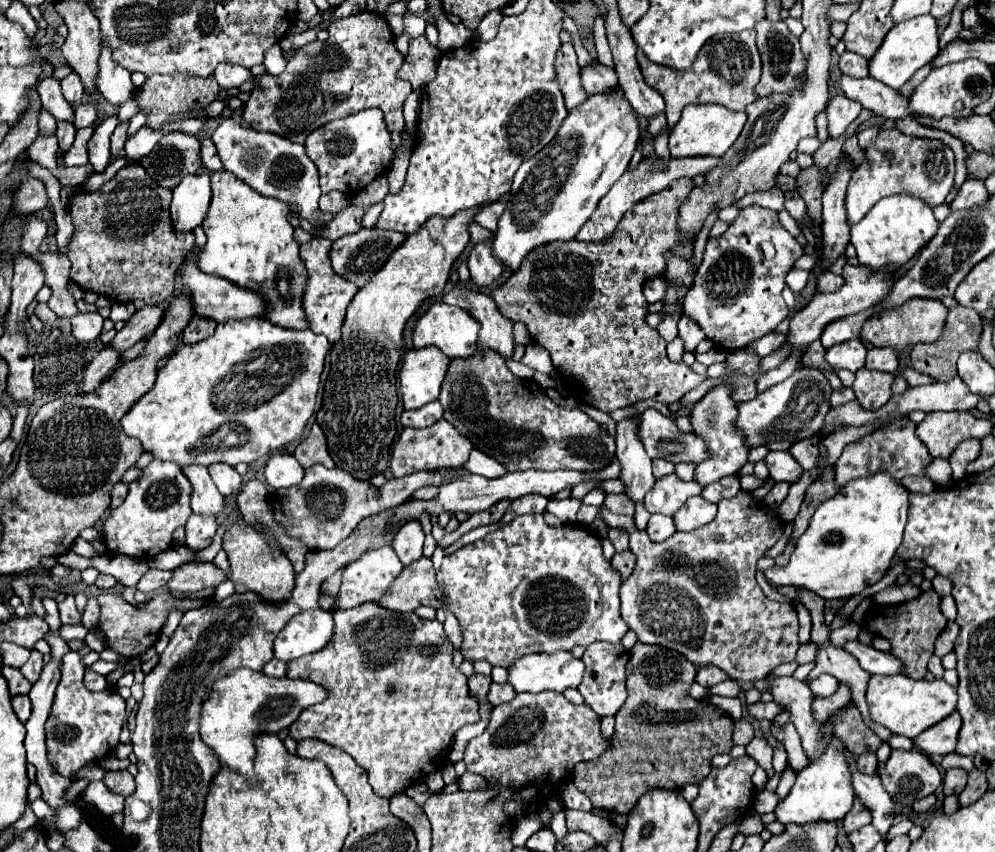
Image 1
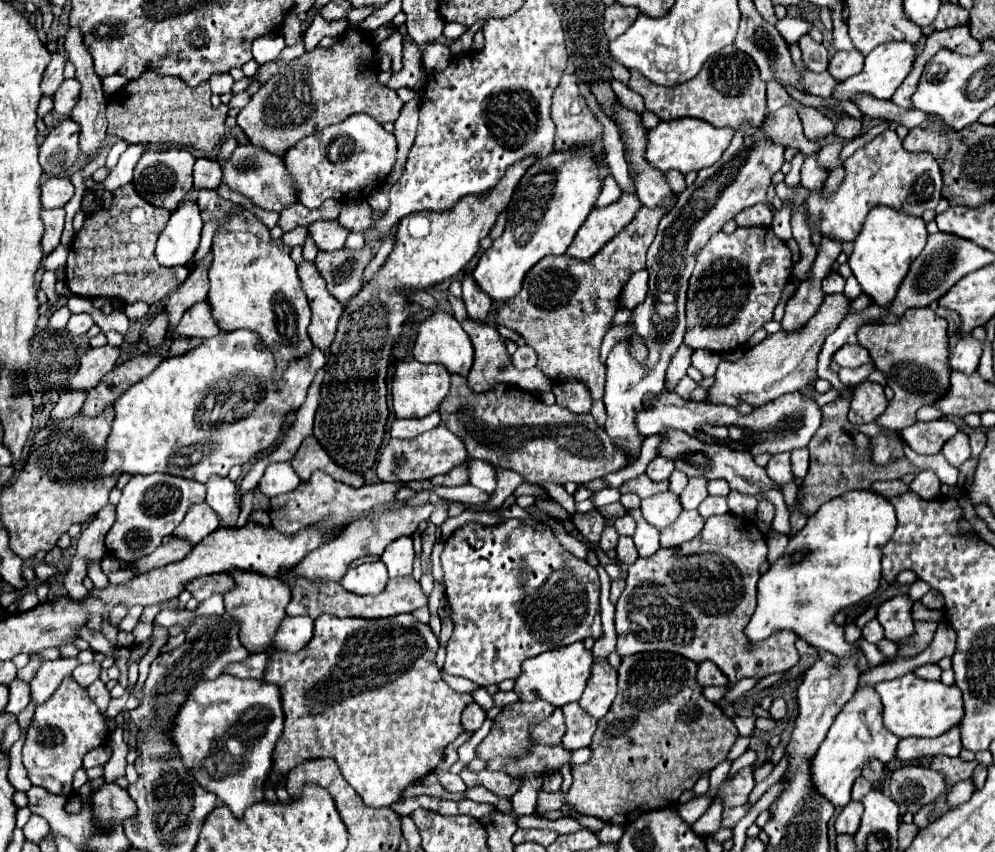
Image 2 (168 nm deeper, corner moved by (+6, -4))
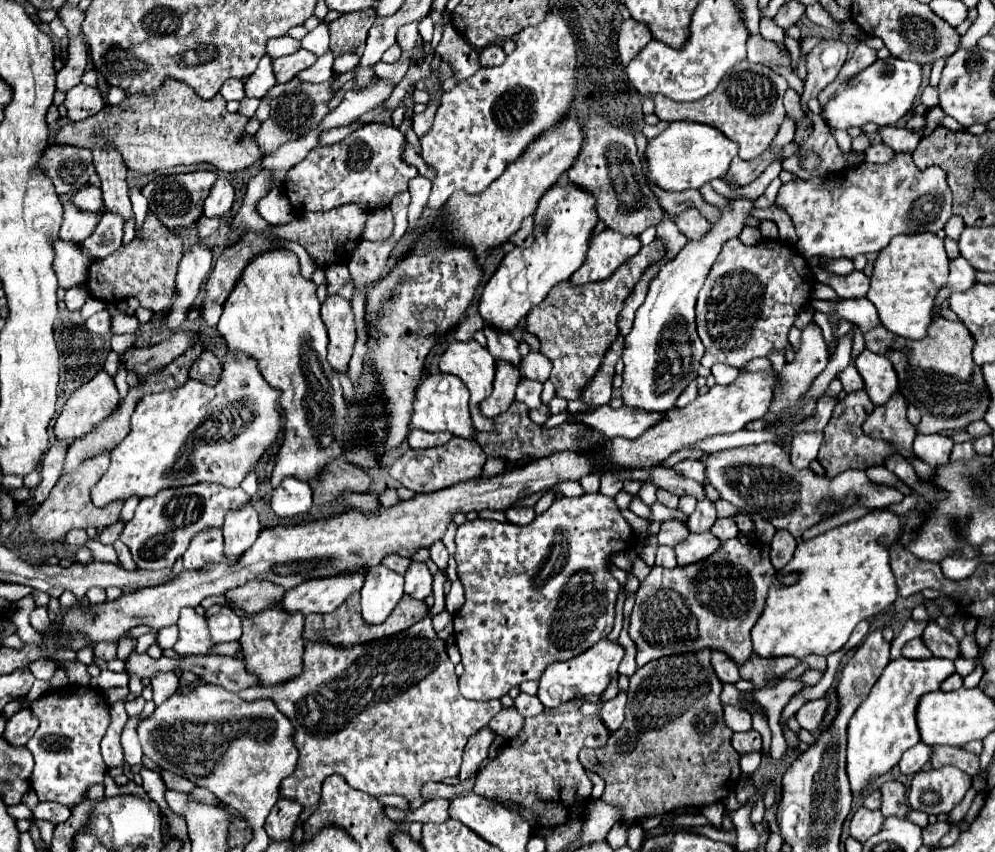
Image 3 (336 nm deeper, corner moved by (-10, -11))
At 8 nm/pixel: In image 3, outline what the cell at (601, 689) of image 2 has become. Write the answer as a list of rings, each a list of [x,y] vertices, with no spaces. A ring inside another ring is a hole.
[[[618,693],[614,699],[610,699],[602,705],[600,719],[608,731],[620,729],[620,725],[624,721],[624,705],[626,705],[626,693]]]

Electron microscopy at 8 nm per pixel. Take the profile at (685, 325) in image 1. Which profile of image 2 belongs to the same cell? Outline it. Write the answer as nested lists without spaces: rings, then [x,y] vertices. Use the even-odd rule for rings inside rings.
[[[682,344],[678,350],[676,350],[676,356],[672,356],[672,360],[670,360],[670,366],[668,366],[668,372],[666,372],[666,386],[668,386],[668,390],[674,390],[674,386],[676,386],[676,382],[682,378],[682,376],[686,376],[686,368],[690,366],[690,358],[692,358],[692,348],[688,348],[686,344]]]

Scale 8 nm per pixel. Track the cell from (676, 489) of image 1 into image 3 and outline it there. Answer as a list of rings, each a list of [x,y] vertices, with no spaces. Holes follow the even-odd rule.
[[[664,521],[660,531],[658,531],[658,541],[660,545],[668,545],[668,547],[676,547],[678,543],[682,543],[688,537],[688,527],[686,523],[680,521]]]

